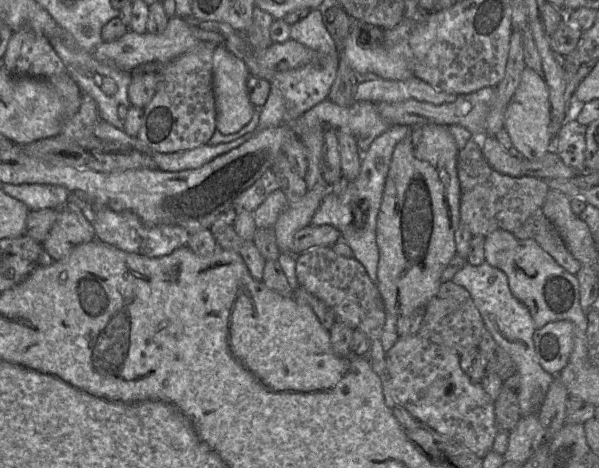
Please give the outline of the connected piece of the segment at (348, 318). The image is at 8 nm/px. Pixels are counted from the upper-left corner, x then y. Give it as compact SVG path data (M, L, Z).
M330 246L310 249L297 255L295 259L295 272L299 286L330 307L336 315L336 320L348 324L354 330L362 331L370 340L367 357L374 372L382 379L385 403L392 410L398 422L405 429L423 425L405 408L395 404L390 395L389 383L384 372L385 351L380 341L386 320L386 310L377 285L370 279L364 266L354 258L347 258L337 254Z

